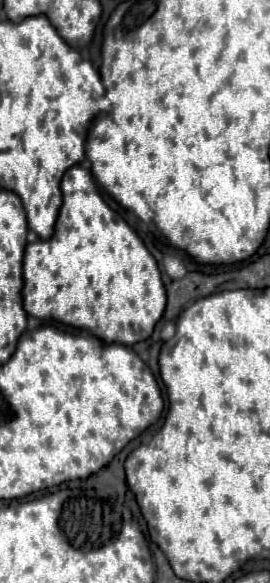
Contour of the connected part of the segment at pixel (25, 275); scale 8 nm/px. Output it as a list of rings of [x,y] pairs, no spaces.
[[[80,165],[70,167],[62,177],[62,207],[52,237],[26,245],[22,269],[22,303],[28,315],[42,321],[60,321],[64,325],[88,329],[106,343],[134,345],[148,337],[166,307],[166,289],[156,259],[150,255],[136,231],[112,211],[98,193],[92,173]]]

